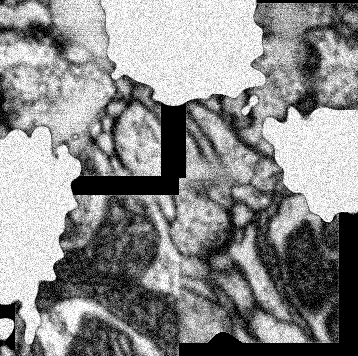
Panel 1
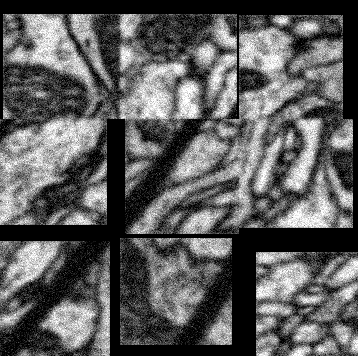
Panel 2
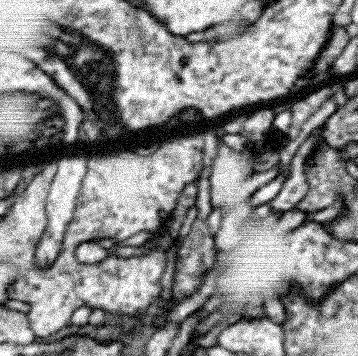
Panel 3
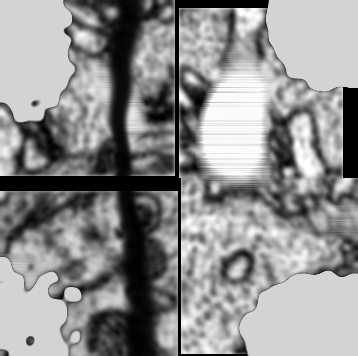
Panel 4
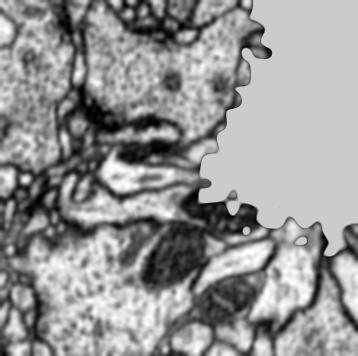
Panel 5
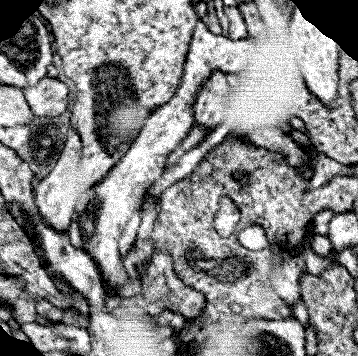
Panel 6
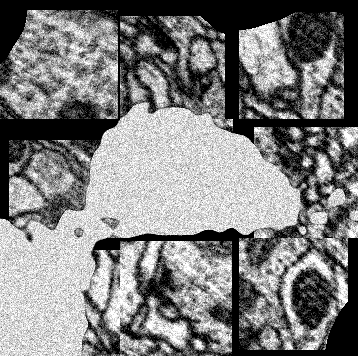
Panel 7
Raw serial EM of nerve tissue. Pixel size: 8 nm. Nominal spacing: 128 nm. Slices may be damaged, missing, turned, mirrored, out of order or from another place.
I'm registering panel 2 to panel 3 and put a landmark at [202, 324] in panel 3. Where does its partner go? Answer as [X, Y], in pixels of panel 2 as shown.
[265, 197]

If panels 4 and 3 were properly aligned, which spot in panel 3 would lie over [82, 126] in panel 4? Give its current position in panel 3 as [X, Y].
[225, 78]

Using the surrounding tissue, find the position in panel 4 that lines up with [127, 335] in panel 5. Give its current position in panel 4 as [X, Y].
[198, 327]

